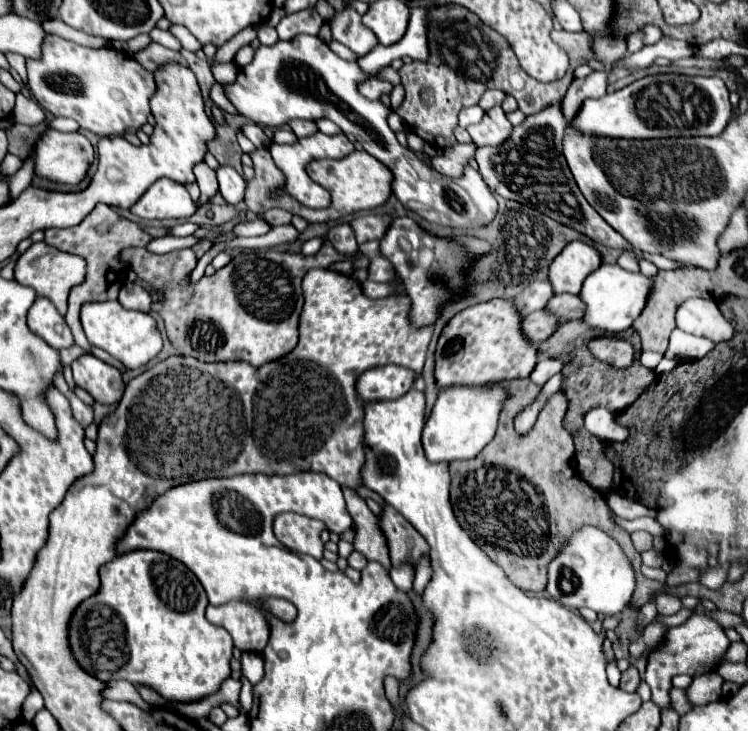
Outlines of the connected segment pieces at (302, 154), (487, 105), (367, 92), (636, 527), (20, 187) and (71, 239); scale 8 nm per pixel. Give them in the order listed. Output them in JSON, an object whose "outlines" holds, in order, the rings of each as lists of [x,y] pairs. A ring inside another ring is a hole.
{"outlines":[[[[314,133],[310,137],[304,137],[304,139],[298,139],[296,143],[292,145],[278,145],[278,143],[272,143],[270,145],[270,155],[276,163],[276,167],[284,173],[284,179],[286,183],[278,189],[272,189],[272,197],[280,197],[280,195],[288,195],[292,199],[296,199],[300,205],[304,207],[312,207],[312,209],[322,209],[322,207],[328,207],[330,205],[330,193],[314,183],[308,173],[306,173],[306,165],[314,159],[342,159],[346,155],[350,155],[354,151],[354,143],[344,135],[344,133],[338,133],[338,135],[324,135],[324,133]]],[[[486,91],[484,95],[482,95],[482,99],[480,99],[480,107],[484,109],[484,111],[488,111],[488,109],[492,109],[494,105],[500,105],[502,101],[504,101],[504,93],[502,91]]],[[[372,79],[372,81],[360,83],[358,89],[360,89],[360,93],[362,93],[364,97],[368,97],[370,101],[378,101],[380,95],[384,95],[384,93],[390,95],[392,85],[390,85],[390,83],[382,83],[382,81],[378,81],[378,79]]],[[[612,513],[612,521],[622,527],[624,531],[628,533],[634,533],[634,531],[648,531],[652,535],[662,535],[662,527],[656,519],[652,517],[638,517],[638,519],[632,519],[632,521],[626,521],[626,519],[620,519],[616,513]]],[[[26,157],[22,167],[12,176],[6,177],[9,186],[10,200],[13,200],[20,195],[32,182],[34,175],[34,157]]],[[[100,203],[96,205],[96,209],[92,209],[92,213],[88,213],[88,217],[84,217],[84,221],[80,225],[68,227],[68,229],[46,229],[46,243],[80,255],[86,259],[86,279],[72,287],[70,297],[68,297],[68,313],[66,313],[66,323],[72,329],[74,341],[88,353],[90,351],[90,343],[82,331],[80,325],[80,307],[86,301],[108,301],[108,299],[116,299],[120,287],[124,285],[124,277],[128,273],[128,263],[120,261],[120,253],[126,247],[144,247],[152,241],[152,237],[134,221],[120,217],[116,211],[112,211],[108,205]]]]}

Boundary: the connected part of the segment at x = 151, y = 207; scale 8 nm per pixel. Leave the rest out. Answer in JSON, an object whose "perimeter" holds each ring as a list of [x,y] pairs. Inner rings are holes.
{"perimeter":[[[162,177],[130,207],[130,211],[142,219],[170,219],[190,217],[196,205],[184,185]]]}

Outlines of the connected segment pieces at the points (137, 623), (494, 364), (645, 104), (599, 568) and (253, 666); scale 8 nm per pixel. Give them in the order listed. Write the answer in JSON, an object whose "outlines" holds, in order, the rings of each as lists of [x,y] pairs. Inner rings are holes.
{"outlines":[[[[130,551],[104,563],[100,567],[100,581],[100,589],[92,597],[82,601],[82,605],[76,609],[74,629],[72,635],[68,635],[72,655],[86,673],[92,673],[92,677],[98,677],[104,683],[110,679],[126,679],[132,685],[146,685],[172,703],[200,701],[202,697],[216,693],[220,685],[230,677],[230,659],[234,649],[232,637],[226,629],[206,621],[206,591],[184,563],[158,551]],[[106,609],[112,609],[114,617],[106,617]],[[82,627],[94,633],[96,645],[88,645],[88,639],[84,641]]],[[[492,299],[458,311],[442,329],[436,345],[436,387],[452,385],[484,385],[504,379],[528,377],[536,365],[538,349],[524,339],[520,315],[506,299]]],[[[648,75],[626,85],[620,91],[600,99],[588,99],[570,127],[596,137],[612,139],[656,139],[656,137],[714,137],[724,131],[732,119],[728,87],[720,77],[686,77],[686,75]]],[[[582,527],[572,535],[564,551],[548,565],[546,591],[554,601],[568,609],[588,607],[596,613],[612,617],[620,613],[634,591],[634,571],[618,543],[596,527]]],[[[244,653],[244,655],[242,655],[242,673],[248,677],[248,681],[250,681],[252,685],[260,683],[260,679],[262,679],[262,675],[264,675],[262,655]]]]}

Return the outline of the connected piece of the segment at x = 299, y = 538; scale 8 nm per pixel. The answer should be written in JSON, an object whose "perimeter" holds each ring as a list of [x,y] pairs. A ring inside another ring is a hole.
{"perimeter":[[[284,513],[274,519],[274,533],[280,543],[296,553],[312,555],[314,559],[322,557],[322,541],[320,531],[326,529],[314,519],[296,517],[294,513]]]}

